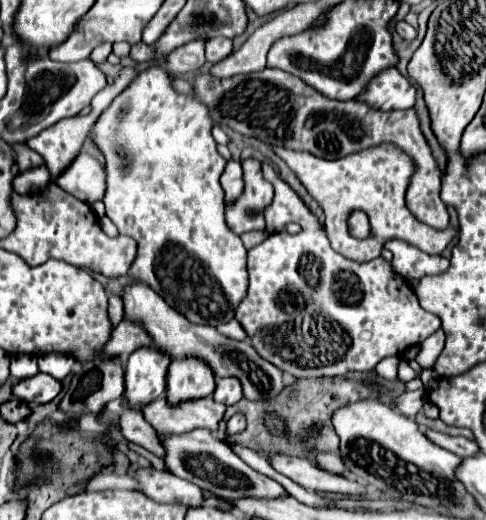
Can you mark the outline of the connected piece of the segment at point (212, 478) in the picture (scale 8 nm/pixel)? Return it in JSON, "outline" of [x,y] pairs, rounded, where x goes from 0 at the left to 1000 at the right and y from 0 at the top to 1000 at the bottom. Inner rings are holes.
{"outline":[[[401,823],[377,835],[340,835],[340,838],[323,835],[323,838],[340,862],[340,877],[335,877],[340,900],[377,923],[393,923],[418,942],[434,942],[463,958],[496,958],[496,954],[570,958],[591,950],[578,931],[516,904],[492,877],[479,873],[479,865],[463,850],[447,846],[438,831],[426,823]]]}

